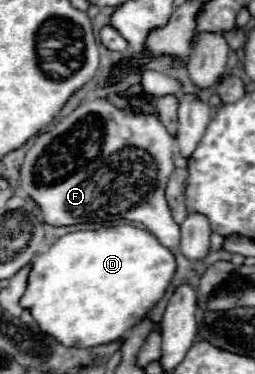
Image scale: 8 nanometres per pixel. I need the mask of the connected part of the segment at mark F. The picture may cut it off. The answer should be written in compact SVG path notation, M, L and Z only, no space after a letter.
M106 99L78 105L50 131L38 135L20 165L20 187L24 195L40 205L48 225L114 223L122 219L142 223L158 241L176 249L180 225L172 219L166 203L166 183L174 165L176 141L152 115L130 115L130 107L116 109Z

